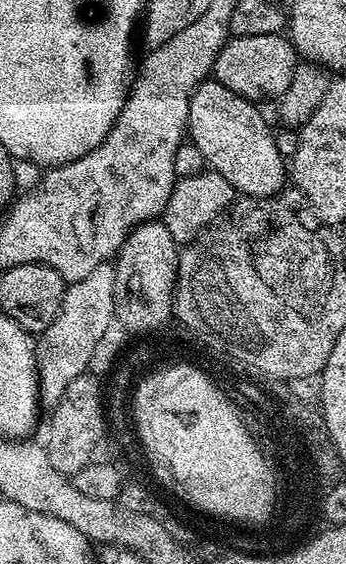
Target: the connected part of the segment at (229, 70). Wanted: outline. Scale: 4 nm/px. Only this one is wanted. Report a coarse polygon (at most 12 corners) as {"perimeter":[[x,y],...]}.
{"perimeter":[[282,34],[233,35],[213,79],[253,102],[280,98],[300,61]]}

